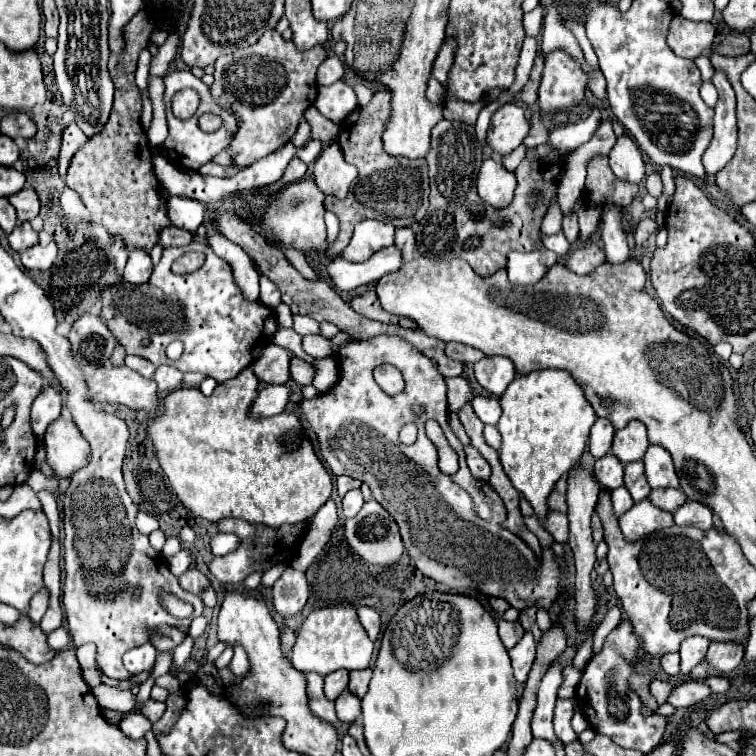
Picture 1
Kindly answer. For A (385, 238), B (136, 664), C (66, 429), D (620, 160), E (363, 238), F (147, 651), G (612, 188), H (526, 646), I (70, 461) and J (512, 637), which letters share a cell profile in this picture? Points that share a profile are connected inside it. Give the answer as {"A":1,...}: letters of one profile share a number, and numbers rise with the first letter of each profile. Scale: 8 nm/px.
{"A":1,"B":2,"C":3,"D":4,"E":1,"F":2,"G":5,"H":6,"I":3,"J":7}

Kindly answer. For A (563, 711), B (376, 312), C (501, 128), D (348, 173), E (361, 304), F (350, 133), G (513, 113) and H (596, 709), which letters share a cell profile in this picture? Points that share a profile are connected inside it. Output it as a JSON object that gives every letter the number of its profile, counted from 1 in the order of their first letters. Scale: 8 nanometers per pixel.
{"A":1,"B":2,"C":3,"D":4,"E":2,"F":5,"G":3,"H":6}

